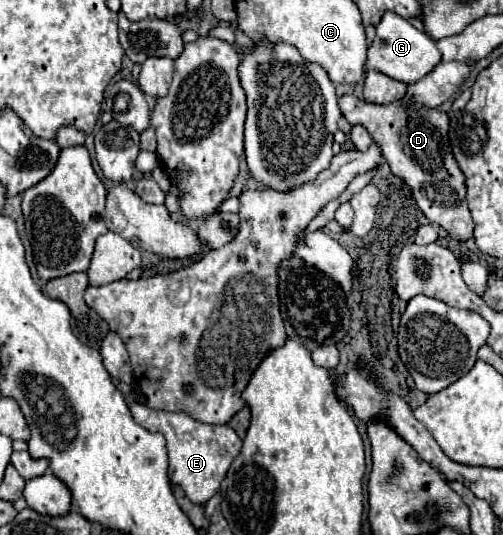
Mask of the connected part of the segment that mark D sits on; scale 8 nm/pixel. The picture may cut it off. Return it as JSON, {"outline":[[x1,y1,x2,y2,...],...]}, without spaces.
{"outline":[[353,95,339,99,339,109,351,125,363,125,373,141,379,145,383,159,389,163,391,173,401,177,417,201,423,215,441,225,455,241,467,241,473,237,473,219,467,207,467,185,449,143,449,117,439,109,413,107,405,99,373,105]]}

